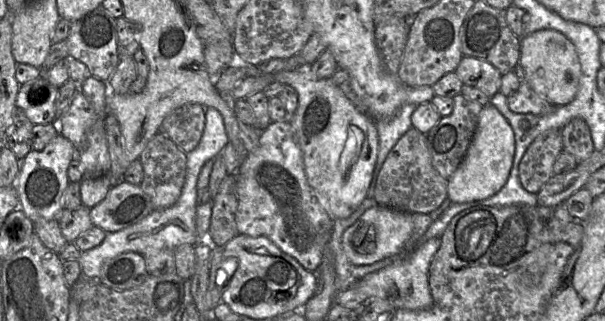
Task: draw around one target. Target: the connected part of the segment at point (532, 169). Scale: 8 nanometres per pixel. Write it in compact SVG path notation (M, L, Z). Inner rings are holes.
M549 129L537 136L519 164L522 187L537 194L553 176L553 166L562 151L561 130Z

